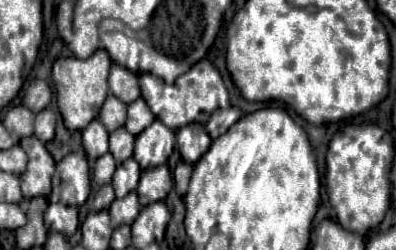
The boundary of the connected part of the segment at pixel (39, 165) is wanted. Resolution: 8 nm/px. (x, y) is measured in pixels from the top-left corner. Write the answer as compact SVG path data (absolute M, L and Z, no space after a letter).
M36 136L22 138L20 146L28 154L28 170L20 176L24 198L30 200L36 196L48 196L50 178L54 174L54 158Z

